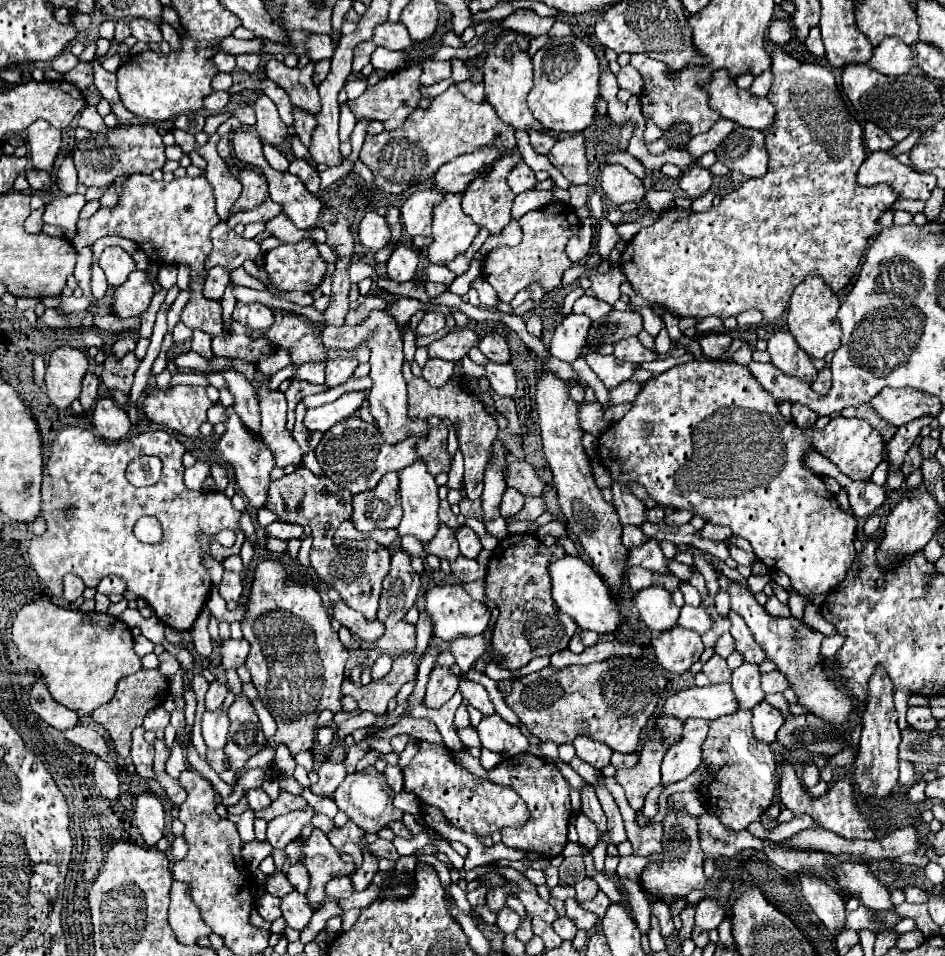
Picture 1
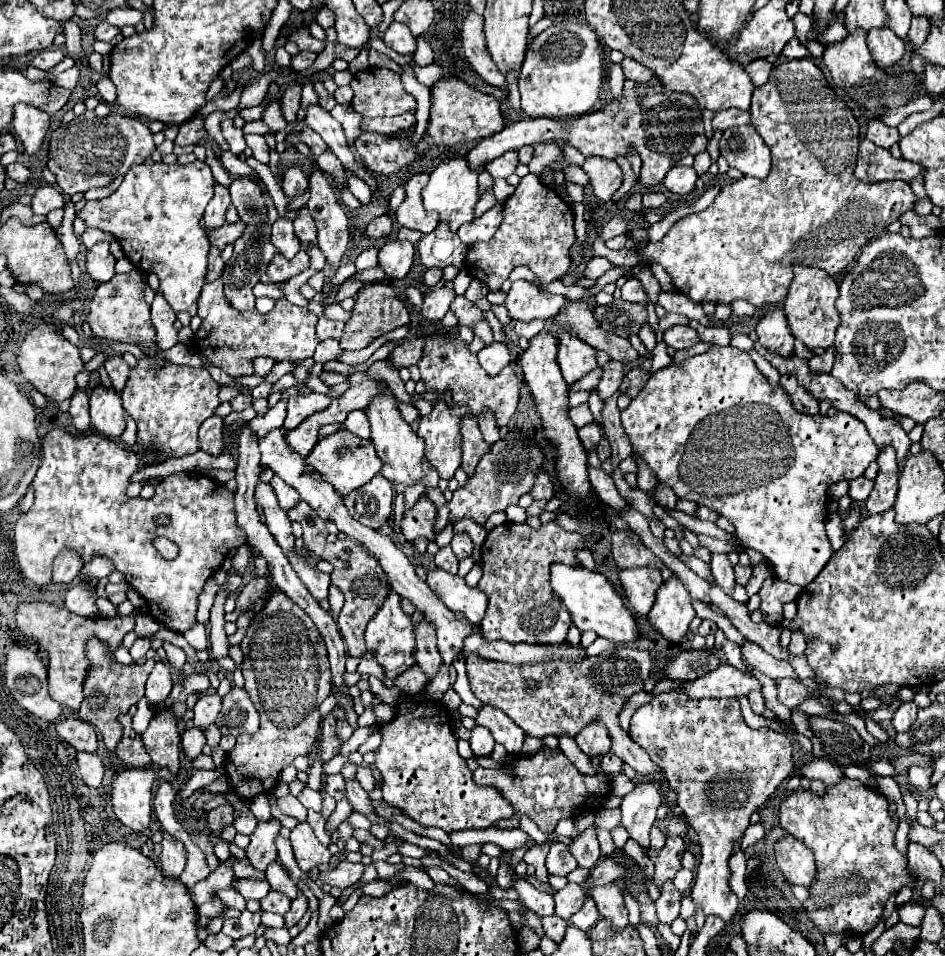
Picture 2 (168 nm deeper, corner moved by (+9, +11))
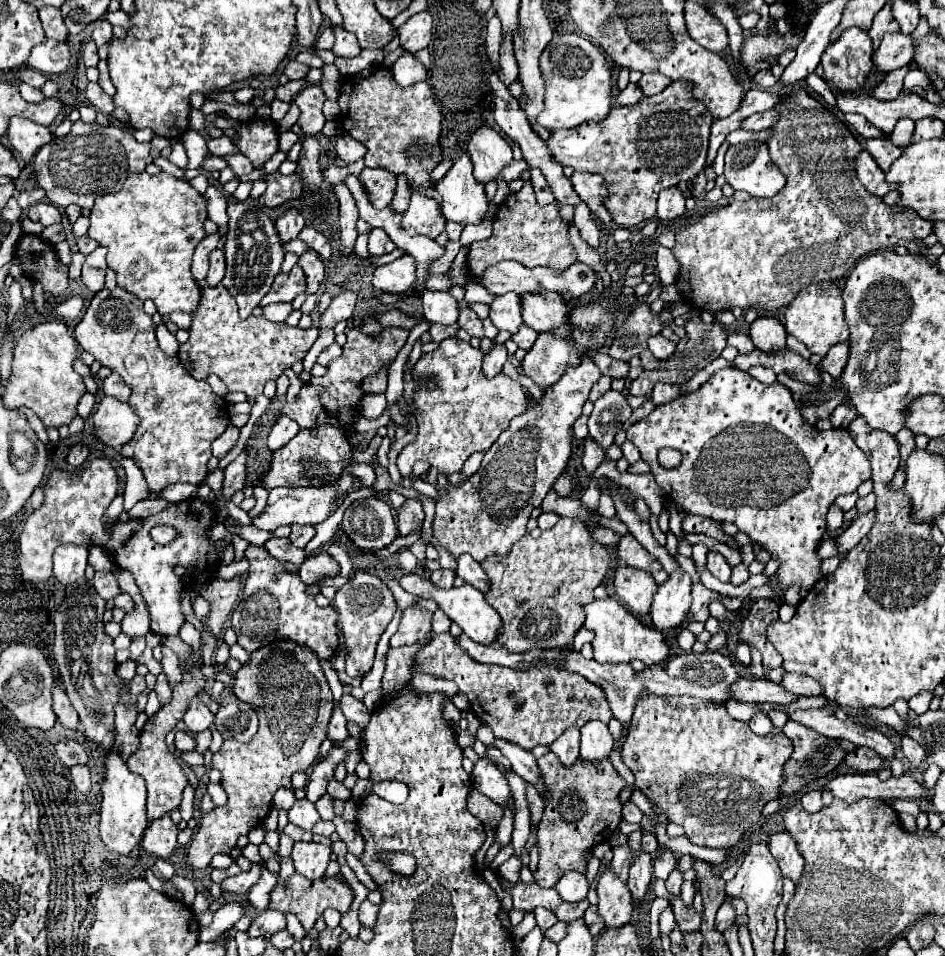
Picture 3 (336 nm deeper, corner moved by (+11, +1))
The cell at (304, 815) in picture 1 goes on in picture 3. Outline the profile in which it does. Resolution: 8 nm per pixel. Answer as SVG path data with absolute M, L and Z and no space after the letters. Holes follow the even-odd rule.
M261 861L261 863L251 863L251 869L249 869L249 871L241 871L239 875L227 877L227 879L221 883L221 889L223 889L223 891L229 891L229 893L247 893L247 889L259 881L263 867L265 867L265 861Z

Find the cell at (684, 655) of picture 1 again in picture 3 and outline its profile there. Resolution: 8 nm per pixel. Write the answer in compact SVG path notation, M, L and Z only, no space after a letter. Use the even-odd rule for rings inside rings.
M677 569L671 573L669 581L659 585L659 591L653 597L651 621L657 631L677 629L689 613L691 607L691 577Z

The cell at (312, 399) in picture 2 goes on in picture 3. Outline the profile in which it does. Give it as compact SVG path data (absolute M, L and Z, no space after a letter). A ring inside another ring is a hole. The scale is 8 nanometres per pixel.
M285 413L279 415L279 419L277 419L277 423L273 425L273 429L271 429L271 433L269 433L269 439L267 439L269 449L271 449L271 451L277 451L277 449L283 447L289 439L293 439L293 437L297 435L297 431L299 431L299 427L297 427L297 423L295 423L293 419L285 417Z

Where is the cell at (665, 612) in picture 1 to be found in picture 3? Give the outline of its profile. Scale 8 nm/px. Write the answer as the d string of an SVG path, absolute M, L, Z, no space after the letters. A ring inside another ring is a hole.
M619 567L615 571L613 585L615 585L615 591L617 591L619 599L623 601L623 605L633 615L639 615L639 617L649 613L653 595L659 589L655 579L647 571L633 569L633 567Z

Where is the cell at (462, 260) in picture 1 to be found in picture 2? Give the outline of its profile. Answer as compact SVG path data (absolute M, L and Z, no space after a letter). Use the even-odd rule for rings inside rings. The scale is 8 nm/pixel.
M439 223L433 233L423 235L419 241L419 257L421 263L429 267L445 269L447 265L453 265L457 269L465 267L465 251L467 247L461 243L457 233L449 229L447 223Z

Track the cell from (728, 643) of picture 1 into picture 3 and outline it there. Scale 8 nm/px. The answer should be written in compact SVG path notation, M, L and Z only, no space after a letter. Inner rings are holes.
M683 629L683 631L677 635L677 643L679 643L679 647L681 647L683 651L691 651L691 647L693 647L695 641L697 641L697 637L695 637L689 629Z

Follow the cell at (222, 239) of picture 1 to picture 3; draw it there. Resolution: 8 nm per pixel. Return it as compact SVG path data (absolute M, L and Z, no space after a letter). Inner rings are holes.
M286 131L279 134L279 150L287 152L299 140L297 134Z

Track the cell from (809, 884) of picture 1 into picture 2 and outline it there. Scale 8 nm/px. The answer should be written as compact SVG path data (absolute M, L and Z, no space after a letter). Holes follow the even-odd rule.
M787 835L775 843L775 859L787 881L809 887L815 879L813 853L793 835Z

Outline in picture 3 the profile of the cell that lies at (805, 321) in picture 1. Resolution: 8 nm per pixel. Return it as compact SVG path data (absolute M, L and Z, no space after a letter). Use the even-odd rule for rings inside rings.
M823 281L801 289L785 311L785 329L789 335L803 341L811 353L817 353L821 357L825 357L835 343L847 341L849 329L843 321L843 301L839 287L835 283Z

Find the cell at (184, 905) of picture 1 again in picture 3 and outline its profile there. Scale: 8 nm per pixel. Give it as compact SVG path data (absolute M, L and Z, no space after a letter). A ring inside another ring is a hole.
M169 815L155 819L143 833L143 847L145 851L153 853L155 857L169 859L177 847L177 825L171 821Z

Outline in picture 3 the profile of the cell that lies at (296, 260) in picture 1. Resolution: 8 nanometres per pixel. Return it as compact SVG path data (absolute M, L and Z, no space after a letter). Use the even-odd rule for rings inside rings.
M295 265L289 273L279 273L273 281L273 287L269 289L269 293L261 299L261 307L269 305L269 303L277 303L277 301L293 301L297 293L305 291L307 281L305 281L305 273L299 265Z

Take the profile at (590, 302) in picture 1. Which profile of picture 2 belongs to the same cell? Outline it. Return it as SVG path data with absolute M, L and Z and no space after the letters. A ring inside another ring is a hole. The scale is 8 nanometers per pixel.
M515 281L507 293L505 307L509 317L515 321L533 321L533 319L551 319L563 307L563 295L551 295L539 291L533 283Z

